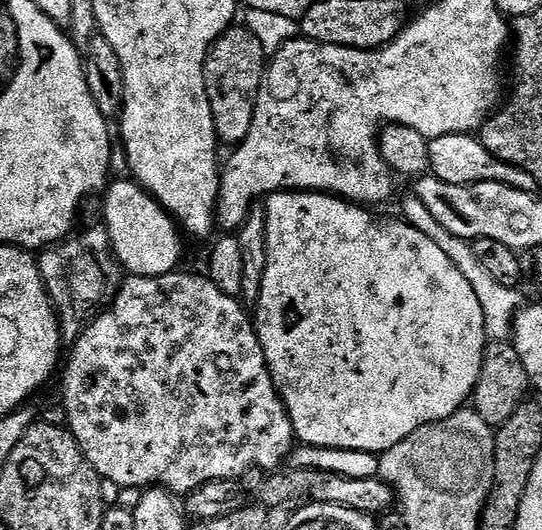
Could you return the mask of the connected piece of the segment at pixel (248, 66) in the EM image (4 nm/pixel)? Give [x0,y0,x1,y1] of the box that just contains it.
[205,26,267,146]

